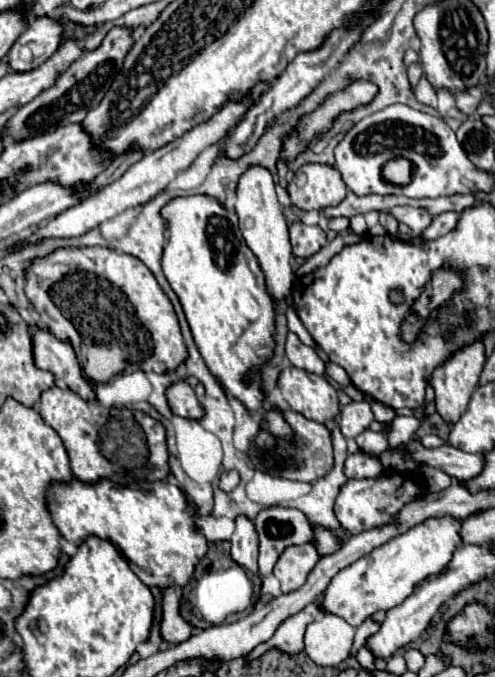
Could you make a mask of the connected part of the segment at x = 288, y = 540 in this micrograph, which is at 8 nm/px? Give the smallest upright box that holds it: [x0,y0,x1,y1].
[255,507,311,575]

